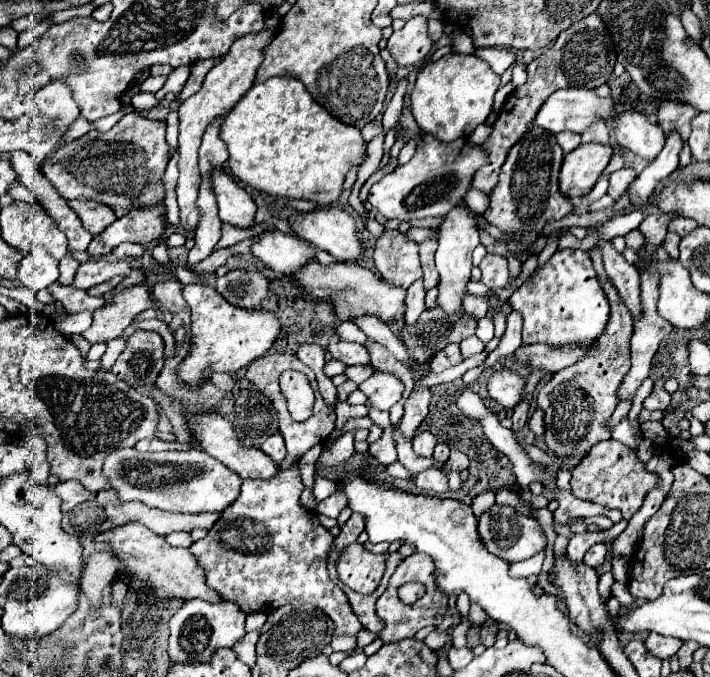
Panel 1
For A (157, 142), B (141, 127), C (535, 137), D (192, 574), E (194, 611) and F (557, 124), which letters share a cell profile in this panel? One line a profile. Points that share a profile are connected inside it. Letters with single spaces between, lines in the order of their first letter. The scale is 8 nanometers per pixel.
A B
C
D
E
F

